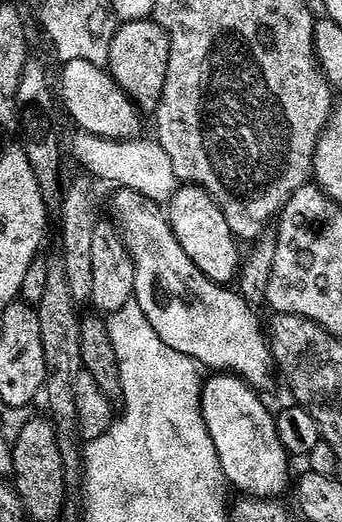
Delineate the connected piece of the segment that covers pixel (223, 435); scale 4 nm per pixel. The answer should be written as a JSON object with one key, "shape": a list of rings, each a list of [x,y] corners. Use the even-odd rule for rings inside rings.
{"shape":[[[214,373],[202,385],[202,416],[208,425],[208,437],[216,445],[220,469],[231,488],[239,487],[241,494],[255,499],[273,499],[291,486],[291,456],[280,441],[274,424],[275,416],[262,404],[257,390],[229,373]]]}

